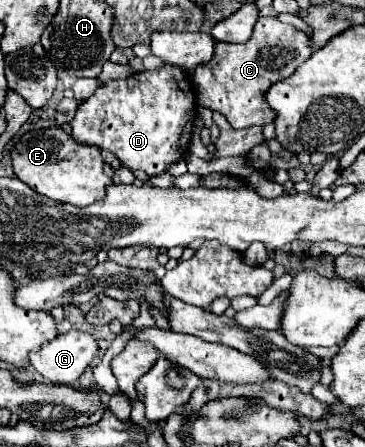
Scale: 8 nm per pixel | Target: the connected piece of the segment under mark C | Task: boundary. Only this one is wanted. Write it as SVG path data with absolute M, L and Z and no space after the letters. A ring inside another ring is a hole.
M259 17L249 41L239 45L217 43L213 61L209 61L209 65L199 65L191 73L193 87L197 83L197 101L211 111L225 113L227 121L235 129L267 125L275 119L275 113L265 103L265 91L275 81L289 77L303 61L311 57L311 53L311 41L301 29L283 25L275 17Z

